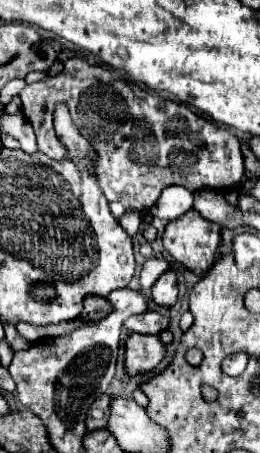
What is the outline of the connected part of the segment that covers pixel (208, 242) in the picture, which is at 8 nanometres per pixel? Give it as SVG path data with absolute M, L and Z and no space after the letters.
M190 210L190 214L184 214L184 218L166 224L162 242L174 262L192 274L202 276L218 256L220 226L200 218L196 210Z

